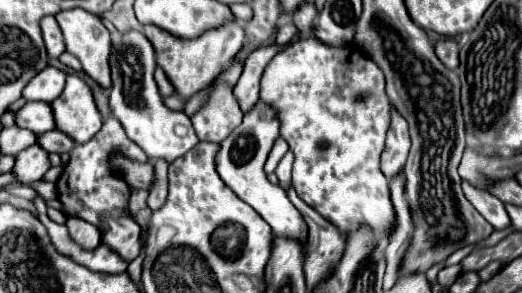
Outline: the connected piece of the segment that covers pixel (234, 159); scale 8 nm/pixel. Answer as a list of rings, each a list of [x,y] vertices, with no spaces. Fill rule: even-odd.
[[[259,101],[249,113],[245,113],[243,123],[219,145],[219,151],[215,155],[217,173],[223,179],[223,183],[241,201],[251,205],[271,225],[275,235],[299,239],[305,247],[305,243],[307,243],[307,225],[305,225],[301,213],[293,207],[287,193],[279,185],[269,183],[269,179],[263,171],[267,155],[269,155],[269,151],[271,151],[277,137],[279,137],[279,121],[275,117],[275,111]]]

